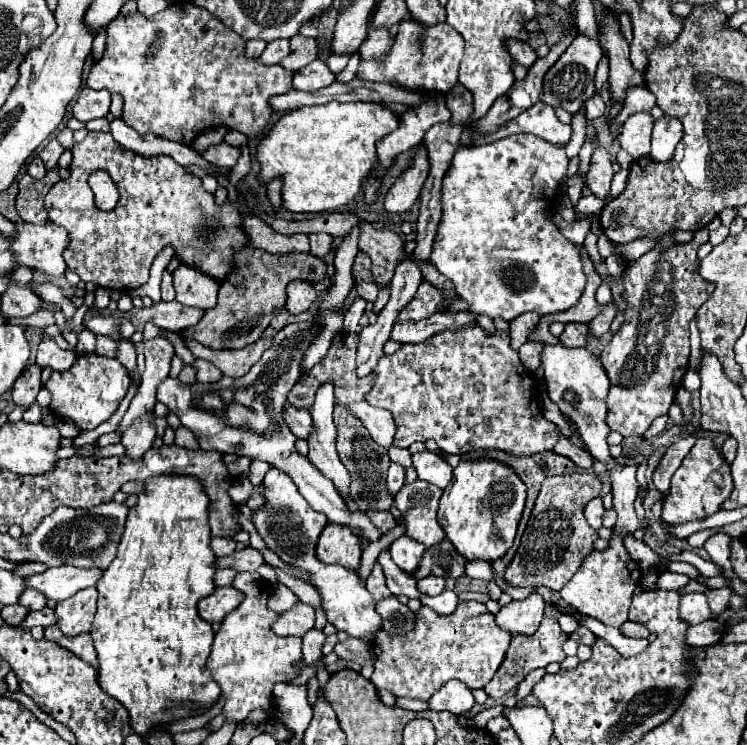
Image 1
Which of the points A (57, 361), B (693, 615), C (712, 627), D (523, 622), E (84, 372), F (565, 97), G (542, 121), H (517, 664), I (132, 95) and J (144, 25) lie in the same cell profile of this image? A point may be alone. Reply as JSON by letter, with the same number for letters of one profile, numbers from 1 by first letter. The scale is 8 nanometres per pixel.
{"A":1,"B":2,"C":3,"D":4,"E":5,"F":6,"G":7,"H":8,"I":9,"J":9}

